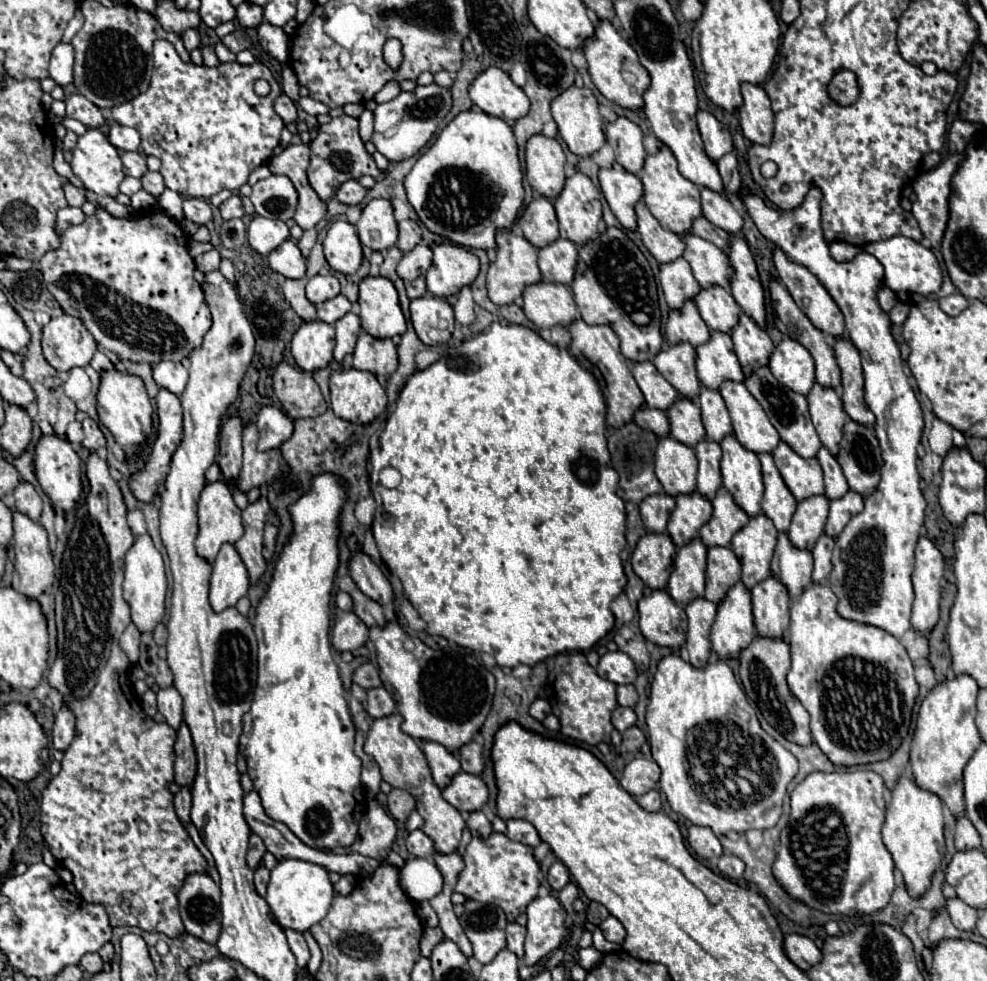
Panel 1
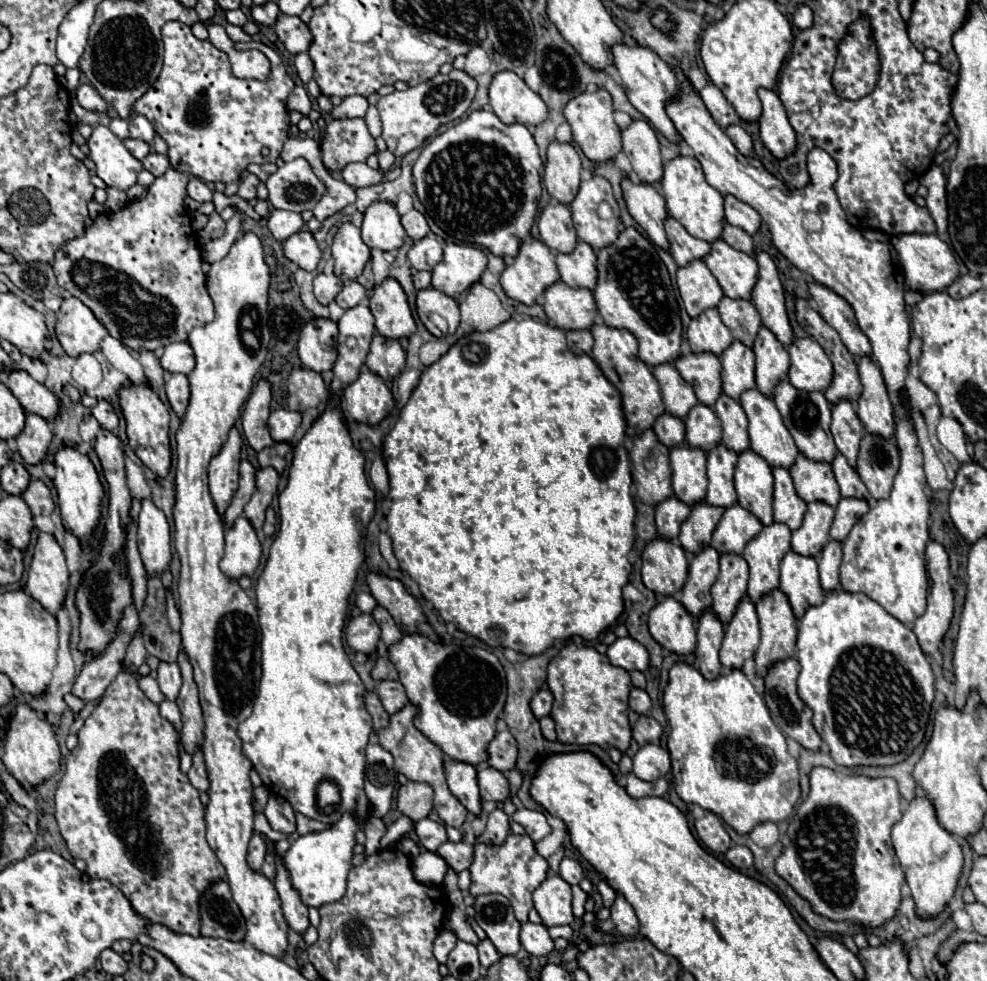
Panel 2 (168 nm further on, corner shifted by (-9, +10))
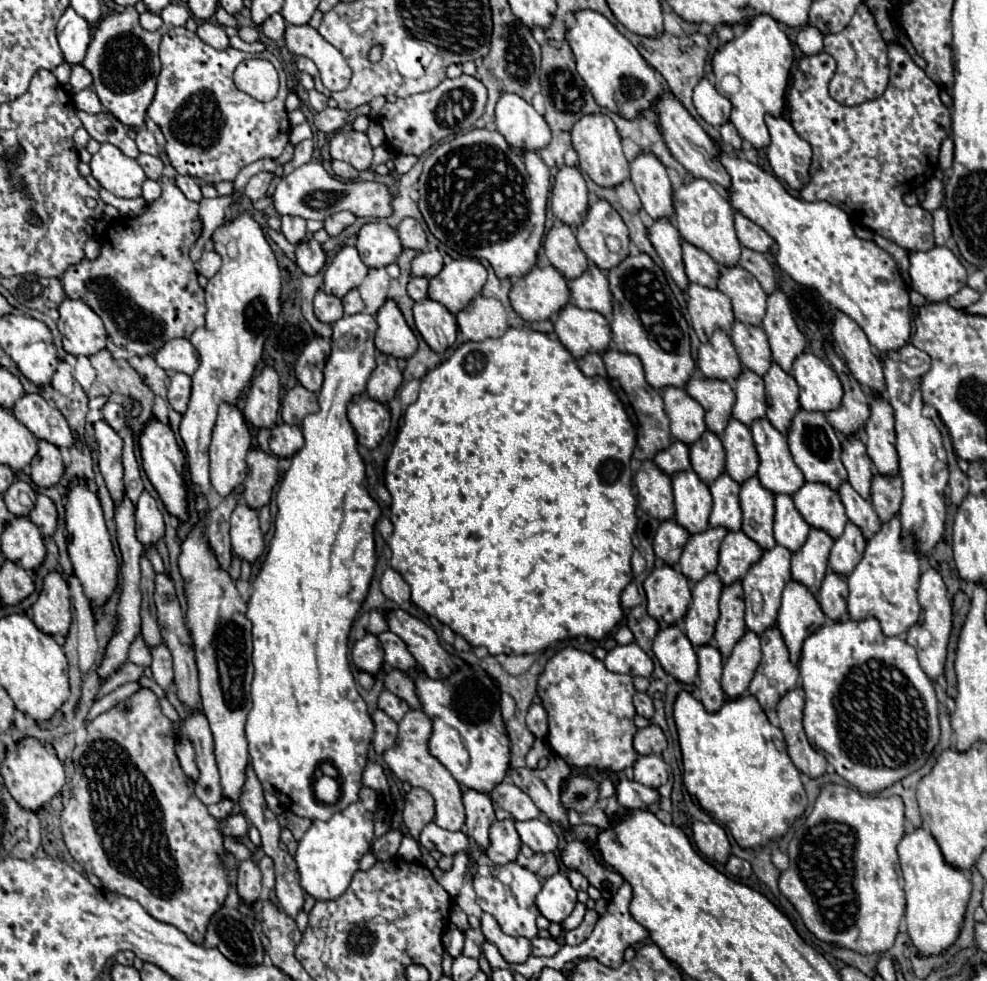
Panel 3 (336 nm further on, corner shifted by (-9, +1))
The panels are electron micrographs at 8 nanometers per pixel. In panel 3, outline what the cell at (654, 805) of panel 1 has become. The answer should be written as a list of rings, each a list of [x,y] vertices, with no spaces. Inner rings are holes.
[[[620,777],[620,783],[616,787],[616,797],[618,797],[618,803],[628,809],[644,809],[660,801],[660,793],[656,789],[644,787],[626,777]]]

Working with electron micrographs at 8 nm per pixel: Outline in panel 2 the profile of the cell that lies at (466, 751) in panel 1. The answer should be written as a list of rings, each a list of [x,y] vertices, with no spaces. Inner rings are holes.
[[[508,730],[498,732],[488,746],[488,764],[500,772],[506,772],[506,770],[514,770],[516,758],[518,758],[516,738]]]

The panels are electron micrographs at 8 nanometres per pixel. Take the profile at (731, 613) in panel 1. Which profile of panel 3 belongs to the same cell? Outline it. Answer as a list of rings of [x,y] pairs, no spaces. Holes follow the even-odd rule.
[[[746,631],[744,637],[734,645],[730,657],[724,661],[722,689],[728,697],[736,699],[746,693],[760,657],[760,637],[754,631]]]

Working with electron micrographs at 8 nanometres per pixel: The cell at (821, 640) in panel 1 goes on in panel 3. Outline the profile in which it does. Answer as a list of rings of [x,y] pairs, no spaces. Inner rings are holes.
[[[844,615],[838,621],[826,621],[806,637],[798,669],[806,691],[804,731],[808,741],[826,755],[826,761],[848,783],[864,793],[876,793],[926,763],[940,737],[934,683],[920,669],[916,649],[900,637],[886,637],[876,617],[854,621]]]

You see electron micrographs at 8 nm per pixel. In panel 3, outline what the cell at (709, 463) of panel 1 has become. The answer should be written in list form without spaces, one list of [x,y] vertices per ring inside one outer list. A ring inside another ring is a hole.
[[[722,473],[716,481],[710,483],[710,493],[714,497],[710,525],[724,527],[728,531],[740,529],[742,523],[742,511],[738,503],[740,485],[728,473]]]

